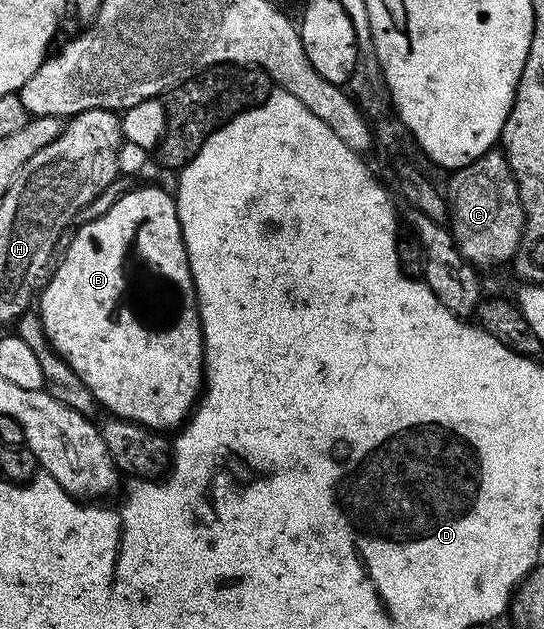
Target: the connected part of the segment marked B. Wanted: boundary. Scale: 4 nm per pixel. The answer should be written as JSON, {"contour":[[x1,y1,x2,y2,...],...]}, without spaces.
{"contour":[[138,187,135,191,126,191,103,215,90,219,70,239,66,252,57,260,53,268,54,276,45,280,40,294,36,299,36,314,42,318,47,341,54,346,54,352,88,385,88,389,99,404,107,407,111,416,119,419,129,419,131,423,141,423,144,427,153,427,159,433,169,432,169,427,178,429,189,420,196,404,204,390,204,368,206,365,206,350,202,344,202,322,198,312,198,298,194,292,192,269,186,252,184,233,178,216,178,205,173,194,170,195,162,187]]}

